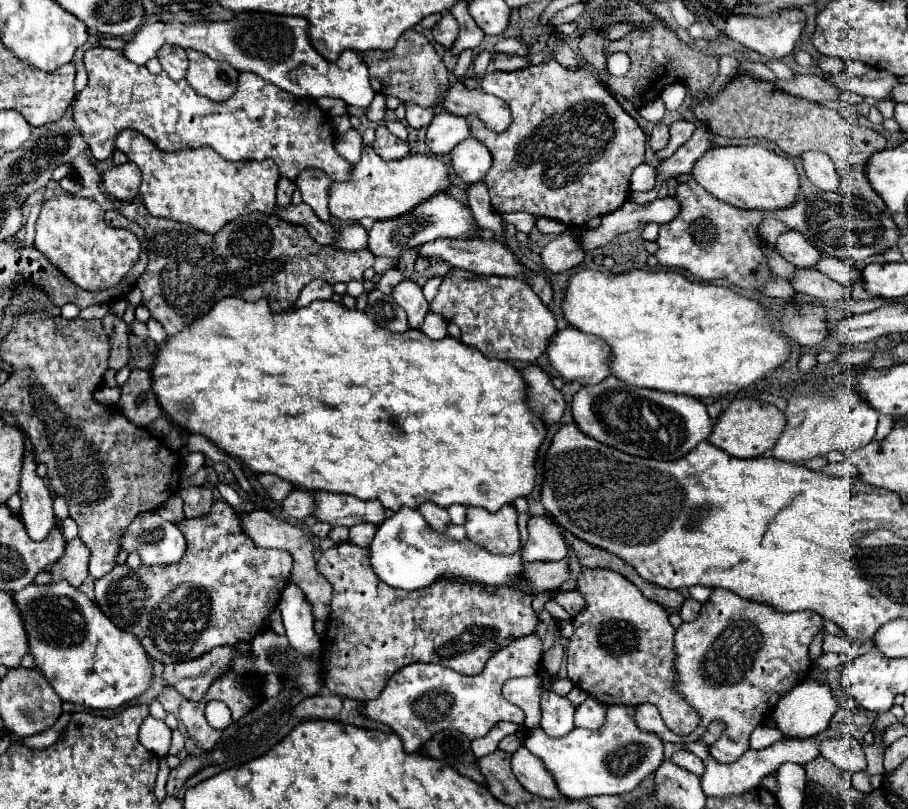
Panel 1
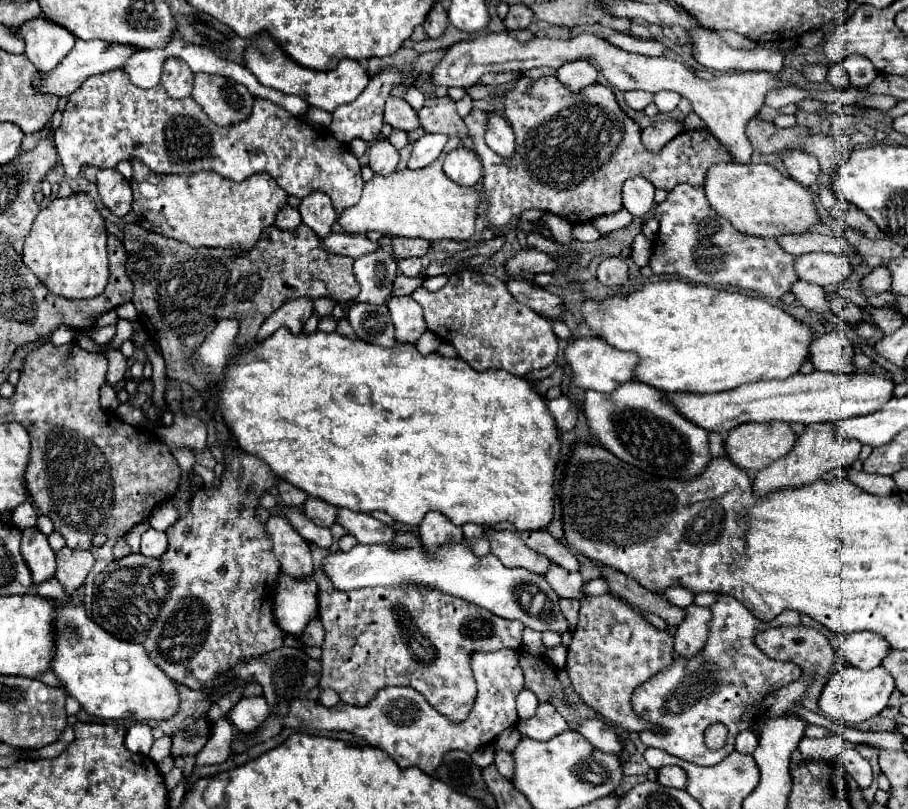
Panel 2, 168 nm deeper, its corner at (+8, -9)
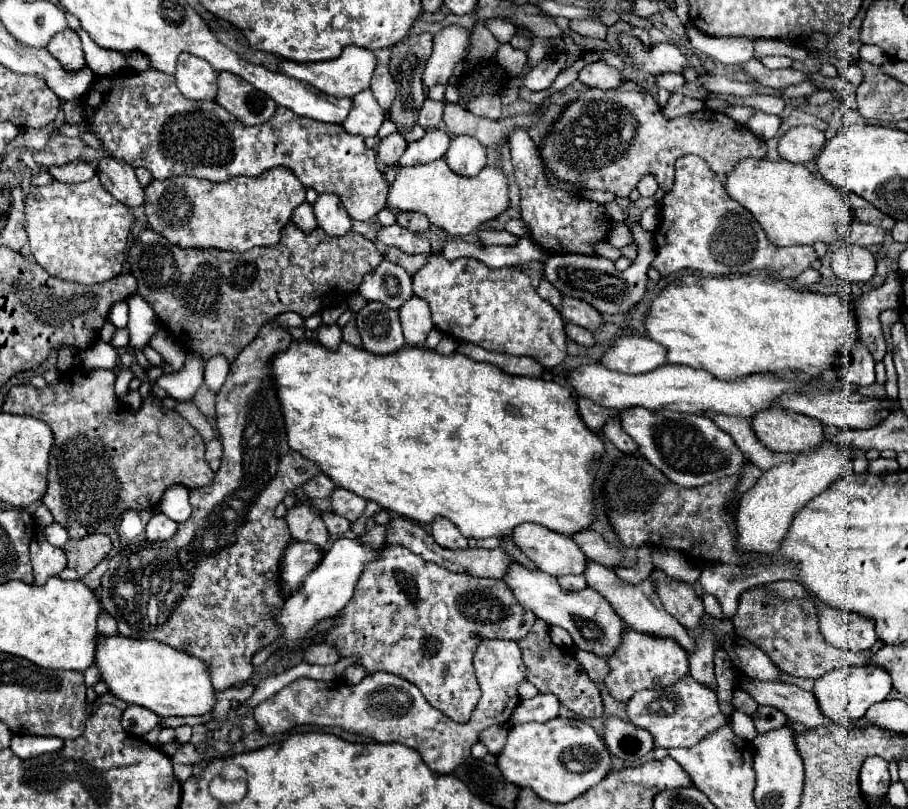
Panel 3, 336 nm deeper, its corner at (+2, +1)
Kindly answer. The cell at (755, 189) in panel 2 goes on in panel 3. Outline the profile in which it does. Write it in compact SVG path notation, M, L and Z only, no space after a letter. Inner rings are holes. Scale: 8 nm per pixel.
M746 158L736 164L728 174L726 192L742 204L764 228L768 240L776 246L794 244L836 244L850 236L854 212L846 202L842 190L818 178L802 164L792 164L786 160L756 160Z

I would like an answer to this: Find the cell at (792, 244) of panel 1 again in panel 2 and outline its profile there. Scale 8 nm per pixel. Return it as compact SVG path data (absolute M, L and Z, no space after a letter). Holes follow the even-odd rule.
M810 252L796 256L796 276L810 284L830 286L838 284L852 272L852 264L846 256L828 252Z

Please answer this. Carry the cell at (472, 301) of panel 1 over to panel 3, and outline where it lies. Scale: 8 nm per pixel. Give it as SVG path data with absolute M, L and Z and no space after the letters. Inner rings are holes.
M432 254L412 280L414 294L430 304L434 328L442 334L478 344L490 352L538 358L546 370L564 360L566 332L562 316L538 296L520 268L486 268L476 260L458 258L450 262L442 254Z

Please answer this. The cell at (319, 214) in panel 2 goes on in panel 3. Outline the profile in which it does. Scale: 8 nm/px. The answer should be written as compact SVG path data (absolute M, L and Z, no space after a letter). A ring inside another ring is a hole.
M322 194L318 196L314 204L314 216L318 220L318 226L328 236L344 236L350 232L350 216L346 208L342 208L342 202L334 194Z

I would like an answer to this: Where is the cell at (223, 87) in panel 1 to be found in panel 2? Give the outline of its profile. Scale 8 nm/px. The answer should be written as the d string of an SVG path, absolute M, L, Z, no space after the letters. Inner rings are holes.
M202 72L194 74L192 98L204 108L206 116L220 126L230 126L232 122L248 118L254 102L246 86L224 76Z

